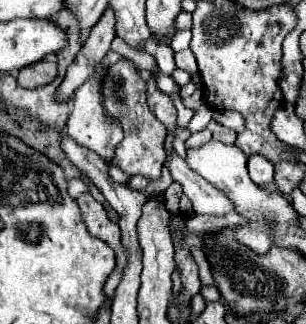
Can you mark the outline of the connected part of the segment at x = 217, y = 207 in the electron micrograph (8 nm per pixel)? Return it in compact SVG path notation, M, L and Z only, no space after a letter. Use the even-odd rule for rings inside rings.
M173 153L173 159L169 161L169 171L173 179L183 185L183 191L191 199L195 213L203 215L237 213L237 209L233 209L233 203L221 197L221 191L217 191L217 187L209 185L209 181L199 177L199 173L193 173L185 159L177 157L177 153Z

